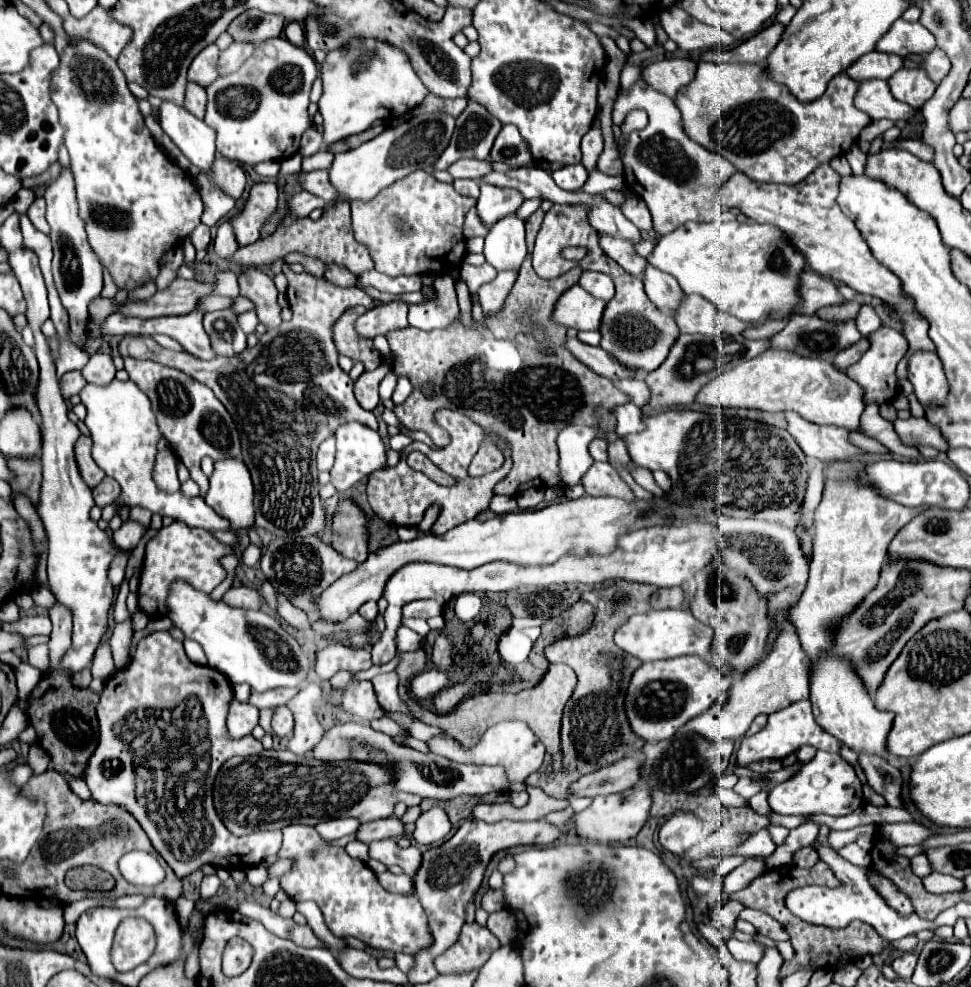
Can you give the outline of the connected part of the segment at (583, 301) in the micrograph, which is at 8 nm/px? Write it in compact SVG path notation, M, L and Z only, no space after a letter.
M576 284L556 300L552 320L564 328L598 330L604 304L604 300L592 300L592 296Z

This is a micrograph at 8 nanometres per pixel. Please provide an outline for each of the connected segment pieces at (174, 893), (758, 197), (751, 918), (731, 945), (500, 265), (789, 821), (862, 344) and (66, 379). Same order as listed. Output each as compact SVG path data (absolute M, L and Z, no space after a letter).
M168 864L164 866L164 870L166 870L166 878L164 878L164 898L170 900L170 902L174 902L180 896L180 892L182 892L182 882L176 878L176 874L172 872L172 868Z
M830 164L818 166L800 184L762 184L762 182L750 180L742 172L736 172L732 180L728 180L728 184L720 188L720 204L728 208L738 208L740 212L744 212L750 220L758 224L780 226L792 238L792 244L806 256L808 268L812 268L814 272L826 278L844 282L846 286L862 294L880 298L884 304L888 304L900 316L902 334L910 346L906 356L898 362L898 368L896 368L898 378L906 380L908 360L914 352L918 350L936 352L934 342L928 336L930 324L916 310L914 298L902 290L900 278L874 258L872 250L868 248L856 224L848 216L844 216L844 212L836 204L838 182L840 182L840 174L836 174L830 168Z
M744 908L740 912L740 918L746 920L746 922L752 922L758 930L758 934L762 936L768 936L770 940L774 942L780 942L780 940L788 940L788 934L784 934L784 928L772 920L768 914L762 914L760 910L752 910L752 908Z
M730 938L726 944L728 944L728 950L732 952L732 956L736 960L748 960L748 962L758 964L758 960L764 954L762 946L760 944L754 944L754 942L740 942L736 938Z
M514 214L506 216L504 220L496 222L484 244L486 262L492 264L496 270L514 270L518 272L524 256L526 256L526 242L524 242L524 224Z
M770 814L770 816L768 816L768 820L770 820L772 824L780 824L780 826L784 826L784 828L796 828L796 826L800 826L800 824L808 822L808 818L804 818L804 816L788 816L788 818L774 818L774 814Z
M860 338L856 344L840 350L836 354L836 358L832 360L832 364L834 364L834 368L838 368L838 370L844 372L848 366L852 366L854 362L858 362L860 360L860 354L864 354L866 350L868 350L868 340L866 338Z
M72 370L72 372L66 372L62 378L60 378L60 392L64 398L70 398L74 394L78 394L82 388L84 388L84 378L78 370Z

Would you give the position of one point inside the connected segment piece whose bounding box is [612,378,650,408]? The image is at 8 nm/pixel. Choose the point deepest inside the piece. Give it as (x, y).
(637, 390)

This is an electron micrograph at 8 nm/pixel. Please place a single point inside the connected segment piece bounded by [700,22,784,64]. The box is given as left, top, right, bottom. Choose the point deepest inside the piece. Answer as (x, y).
(754, 51)

